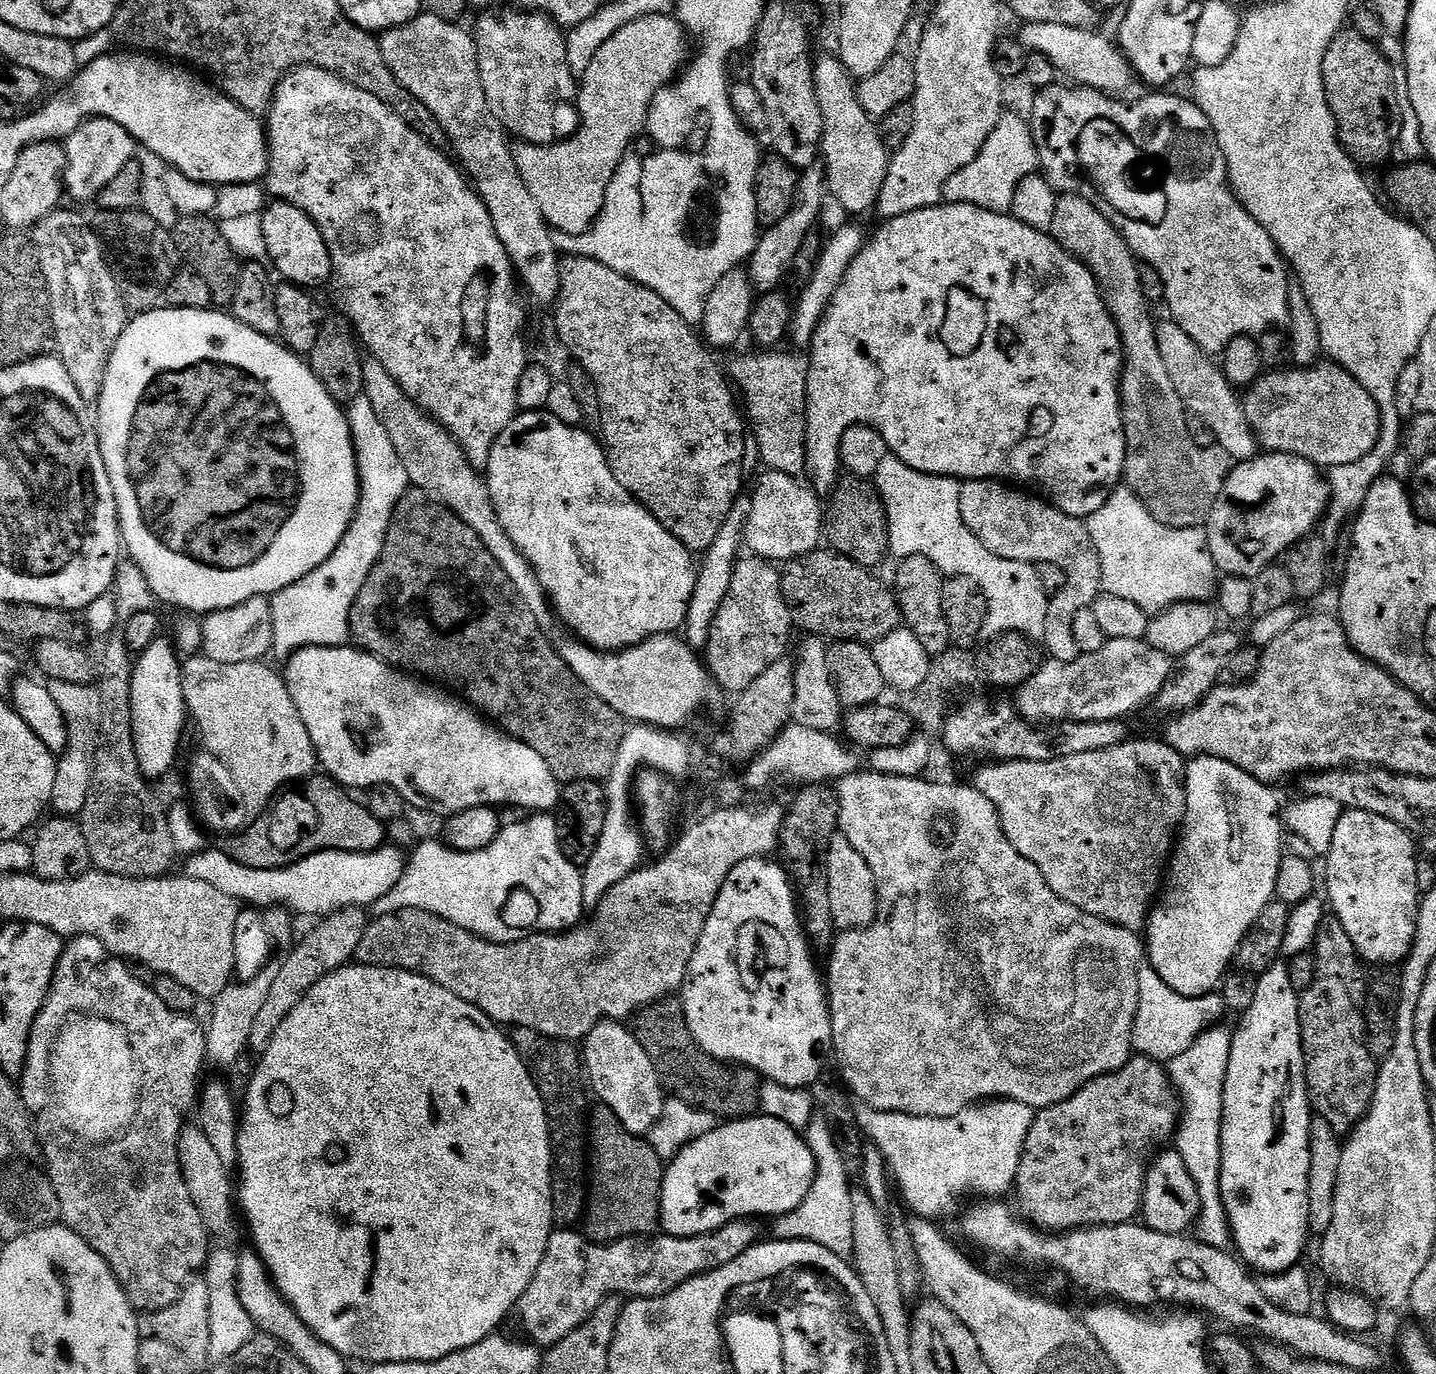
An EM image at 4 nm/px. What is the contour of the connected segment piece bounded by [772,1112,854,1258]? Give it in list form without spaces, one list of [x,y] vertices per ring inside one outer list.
[[[823,1113],[813,1116],[808,1127],[804,1130],[804,1137],[811,1153],[814,1154],[816,1172],[815,1180],[811,1183],[806,1198],[793,1212],[777,1217],[774,1221],[773,1237],[778,1240],[808,1240],[818,1242],[831,1253],[845,1258],[851,1257],[854,1240],[853,1220],[853,1187],[848,1178],[847,1161],[834,1143],[830,1133],[829,1123]]]

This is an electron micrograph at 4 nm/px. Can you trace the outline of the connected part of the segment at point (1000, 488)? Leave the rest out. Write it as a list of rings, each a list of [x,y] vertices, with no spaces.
[[[998,480],[963,481],[958,494],[958,506],[962,510],[962,522],[970,534],[974,534],[974,538],[978,538],[978,542],[990,550],[990,554],[1014,562],[1044,563],[1059,569],[1065,576],[1060,592],[1048,601],[1048,613],[1044,619],[1042,648],[1051,659],[1074,662],[1074,658],[1081,656],[1078,642],[1074,642],[1074,614],[1087,608],[1091,608],[1096,615],[1105,638],[1144,639],[1149,613],[1144,612],[1138,602],[1102,594],[1102,566],[1098,550],[1088,532],[1087,523],[1081,517],[1066,514],[1039,495],[1029,494]]]

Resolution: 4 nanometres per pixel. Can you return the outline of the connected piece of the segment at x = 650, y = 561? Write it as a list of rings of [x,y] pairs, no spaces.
[[[546,410],[520,412],[512,419],[510,426],[506,426],[506,430],[502,430],[502,434],[498,434],[498,438],[486,458],[486,464],[488,464],[488,472],[486,471],[488,493],[492,499],[494,510],[498,514],[498,522],[502,522],[502,530],[506,530],[510,542],[514,542],[516,549],[528,559],[561,625],[575,639],[583,640],[591,648],[598,648],[602,652],[619,652],[621,648],[632,648],[644,640],[655,636],[676,634],[683,629],[684,620],[688,616],[690,598],[694,594],[698,571],[693,553],[689,552],[686,546],[682,546],[682,542],[678,542],[678,538],[674,538],[674,534],[670,534],[670,530],[666,530],[662,526],[662,522],[658,522],[658,518],[651,516],[628,493],[626,486],[622,486],[622,482],[618,482],[618,478],[614,478],[614,470],[608,465],[608,453],[603,443],[591,431],[562,422],[551,416]]]

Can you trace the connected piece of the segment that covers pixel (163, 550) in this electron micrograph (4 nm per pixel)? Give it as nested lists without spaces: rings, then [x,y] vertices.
[[[161,306],[155,308],[153,312],[133,315],[122,330],[122,338],[118,338],[118,342],[110,354],[110,362],[106,366],[102,394],[98,401],[98,431],[102,458],[106,462],[106,474],[110,474],[110,486],[114,486],[114,498],[116,499],[116,509],[120,515],[120,534],[123,547],[126,549],[127,555],[128,552],[132,555],[129,556],[131,563],[137,564],[142,570],[142,574],[146,574],[146,582],[150,582],[157,601],[161,605],[169,604],[172,608],[180,608],[176,610],[183,610],[188,614],[207,614],[223,608],[233,608],[255,596],[271,598],[286,586],[306,578],[306,574],[310,574],[315,568],[322,566],[322,562],[326,562],[326,558],[330,558],[334,554],[334,550],[340,545],[350,526],[352,515],[356,512],[356,504],[360,500],[360,475],[356,469],[356,447],[352,444],[352,435],[345,409],[337,404],[334,398],[330,398],[330,394],[324,389],[322,382],[313,374],[311,367],[301,357],[285,348],[279,339],[258,334],[254,330],[250,330],[250,326],[242,326],[242,322],[238,322],[224,310],[209,310],[207,308],[190,310],[189,308]]]

